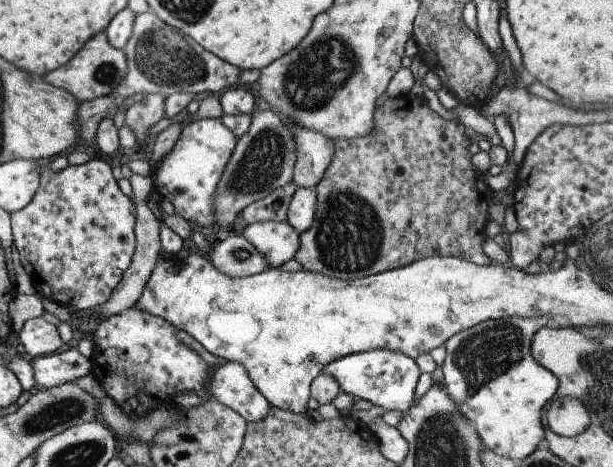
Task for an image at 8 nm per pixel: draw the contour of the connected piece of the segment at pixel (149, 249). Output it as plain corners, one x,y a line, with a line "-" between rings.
132,173
128,179
131,186
131,201
135,208
135,221
133,224
133,233
135,236
135,249
131,256
130,264
126,268
125,273
122,275
121,281
118,283
117,288
109,296
109,299
101,304
99,307
95,307
89,310
89,314
97,313
96,315
116,315
118,312
123,312
132,307
141,295
150,273
153,271
155,264
160,260
158,254
161,252
161,244
158,240
158,230
160,230
160,224
157,218
152,215
148,204
146,204
146,198
149,196
152,180
151,177
143,177

